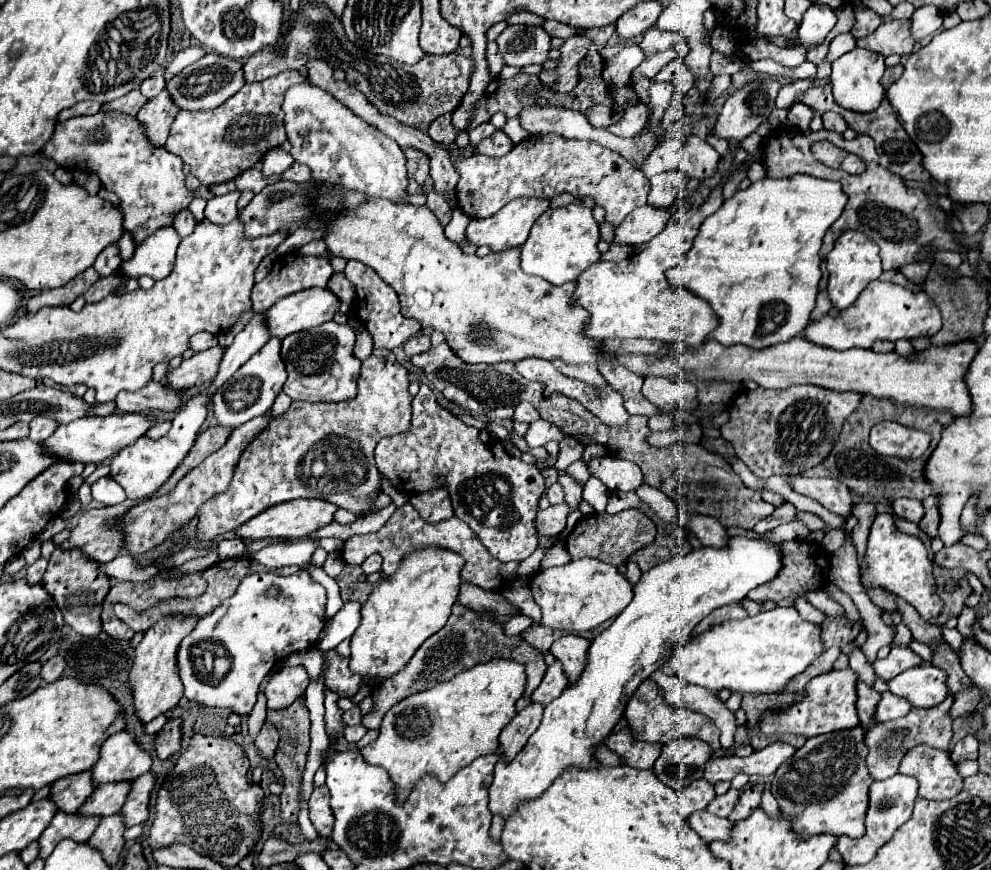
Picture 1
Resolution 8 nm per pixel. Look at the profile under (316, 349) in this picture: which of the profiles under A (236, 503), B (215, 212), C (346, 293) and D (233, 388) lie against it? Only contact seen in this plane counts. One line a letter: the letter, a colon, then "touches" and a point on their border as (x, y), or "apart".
A: touches (340, 401)
B: apart
C: apart
D: touches (284, 365)

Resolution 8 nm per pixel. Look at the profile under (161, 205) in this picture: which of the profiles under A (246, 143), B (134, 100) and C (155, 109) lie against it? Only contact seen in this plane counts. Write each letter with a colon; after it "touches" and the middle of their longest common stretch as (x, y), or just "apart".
A: touches (175, 153)
B: touches (118, 111)
C: touches (146, 134)

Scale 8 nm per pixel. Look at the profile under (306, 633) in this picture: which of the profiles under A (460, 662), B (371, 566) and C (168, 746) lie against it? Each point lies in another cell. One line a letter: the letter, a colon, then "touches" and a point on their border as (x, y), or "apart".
A: apart
B: apart
C: apart

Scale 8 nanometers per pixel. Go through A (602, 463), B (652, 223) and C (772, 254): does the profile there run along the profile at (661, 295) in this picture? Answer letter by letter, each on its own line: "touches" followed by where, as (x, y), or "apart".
A: apart
B: touches (658, 233)
C: touches (690, 289)

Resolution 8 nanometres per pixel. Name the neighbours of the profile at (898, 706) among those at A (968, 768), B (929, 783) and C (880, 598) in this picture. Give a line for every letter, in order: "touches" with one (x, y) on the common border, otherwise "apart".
A: apart
B: apart
C: apart

